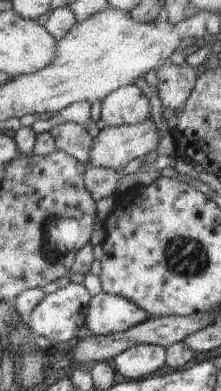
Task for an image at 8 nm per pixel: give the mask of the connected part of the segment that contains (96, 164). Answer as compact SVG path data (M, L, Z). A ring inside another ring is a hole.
M150 116L142 124L106 125L93 138L85 166L118 173L130 160L155 150L158 142L158 128Z

